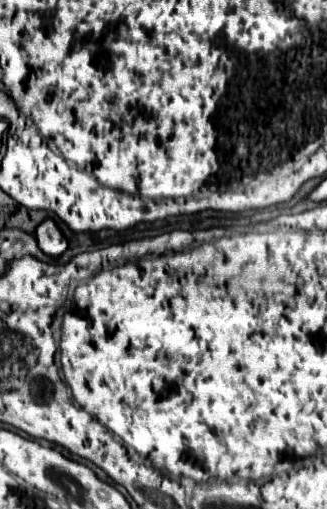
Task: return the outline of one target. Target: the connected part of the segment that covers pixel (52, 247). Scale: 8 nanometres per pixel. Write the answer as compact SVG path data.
M45 220L37 226L35 230L35 238L39 242L39 248L53 258L59 258L65 250L67 250L67 240L63 238L61 230L57 228L57 224L53 220Z

